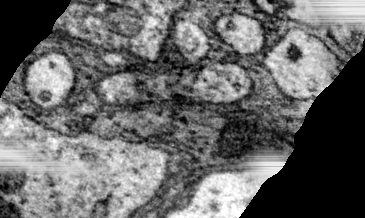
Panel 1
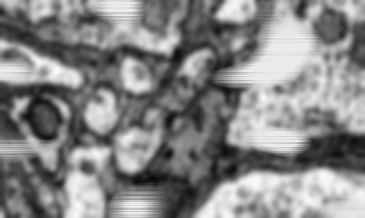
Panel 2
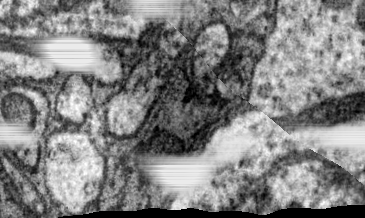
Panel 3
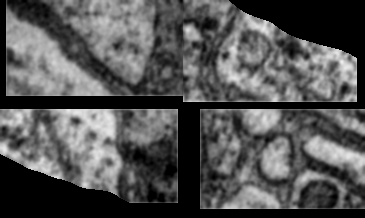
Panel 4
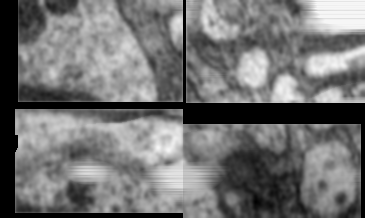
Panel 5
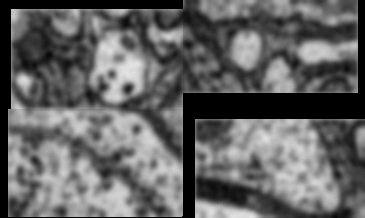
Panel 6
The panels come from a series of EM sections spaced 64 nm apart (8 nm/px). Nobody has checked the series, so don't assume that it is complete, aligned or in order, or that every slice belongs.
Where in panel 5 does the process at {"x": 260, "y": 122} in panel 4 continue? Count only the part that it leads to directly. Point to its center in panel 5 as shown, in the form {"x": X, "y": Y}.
{"x": 254, "y": 68}

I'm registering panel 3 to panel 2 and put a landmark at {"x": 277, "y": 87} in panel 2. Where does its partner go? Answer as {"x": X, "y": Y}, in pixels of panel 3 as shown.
{"x": 291, "y": 58}

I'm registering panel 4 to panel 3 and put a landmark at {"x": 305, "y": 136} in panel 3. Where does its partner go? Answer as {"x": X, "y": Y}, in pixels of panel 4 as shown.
{"x": 77, "y": 80}

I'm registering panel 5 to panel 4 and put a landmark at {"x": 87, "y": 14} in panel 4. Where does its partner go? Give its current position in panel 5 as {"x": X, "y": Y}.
{"x": 78, "y": 76}

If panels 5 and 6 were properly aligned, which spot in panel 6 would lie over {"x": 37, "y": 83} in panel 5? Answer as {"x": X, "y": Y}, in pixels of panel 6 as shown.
{"x": 219, "y": 182}

